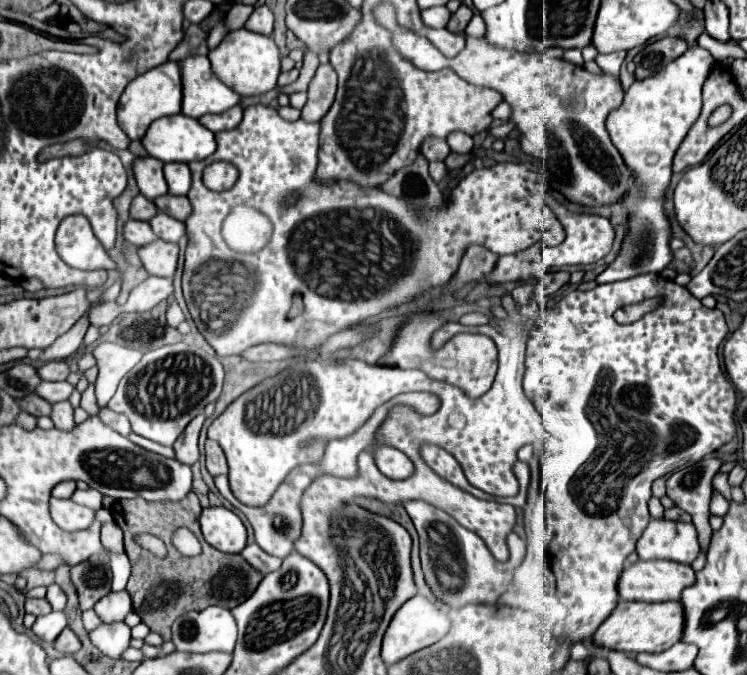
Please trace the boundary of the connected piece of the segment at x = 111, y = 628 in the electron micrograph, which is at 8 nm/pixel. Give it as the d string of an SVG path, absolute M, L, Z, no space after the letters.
M125 622L117 624L103 624L89 632L91 642L107 656L121 658L123 652L129 648L131 642L131 628Z

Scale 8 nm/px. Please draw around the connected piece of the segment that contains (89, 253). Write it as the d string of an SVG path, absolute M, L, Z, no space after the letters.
M69 216L61 222L55 244L59 250L59 256L73 268L79 270L97 270L115 268L115 262L109 258L109 254L101 248L101 242L93 236L89 220L85 216Z

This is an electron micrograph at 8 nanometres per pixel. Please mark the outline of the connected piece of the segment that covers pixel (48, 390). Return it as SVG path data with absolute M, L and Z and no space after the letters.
M41 382L41 388L37 388L35 394L49 402L63 402L63 400L69 400L73 390L75 386L69 382Z

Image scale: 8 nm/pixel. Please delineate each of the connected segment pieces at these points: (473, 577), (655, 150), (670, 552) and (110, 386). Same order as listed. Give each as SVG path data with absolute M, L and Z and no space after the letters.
M409 500L403 506L419 532L421 566L425 572L425 580L435 592L435 596L453 608L461 608L465 604L495 604L511 584L513 570L525 558L527 542L521 540L515 532L511 532L507 536L511 556L507 562L497 562L485 542L471 530L463 528L445 510L435 508L433 504L423 500Z
M701 46L689 48L677 60L667 64L657 76L635 80L625 92L623 104L607 116L607 130L613 144L625 158L625 164L637 174L639 188L629 192L625 206L629 208L629 234L621 254L597 276L597 284L625 280L645 272L661 272L673 258L669 250L671 228L663 214L663 192L671 180L671 162L681 140L701 112L701 88L715 66L715 58Z
M651 520L643 536L637 540L637 554L641 560L675 560L691 564L699 554L697 528L685 522Z
M103 342L93 350L93 356L97 358L97 366L99 366L99 378L95 382L97 402L107 404L115 394L121 378L139 364L143 352L135 348L127 348L123 344Z

